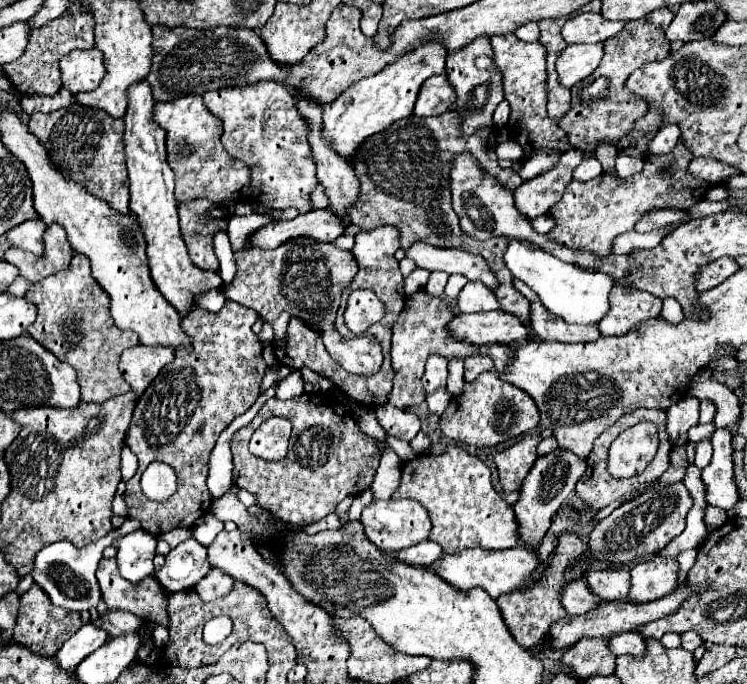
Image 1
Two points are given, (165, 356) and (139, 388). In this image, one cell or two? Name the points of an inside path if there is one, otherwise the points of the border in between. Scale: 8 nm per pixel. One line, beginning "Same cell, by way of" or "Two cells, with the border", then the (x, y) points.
Same cell, by way of (138, 373)

